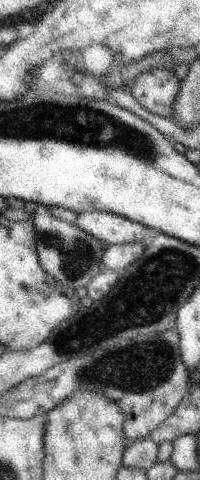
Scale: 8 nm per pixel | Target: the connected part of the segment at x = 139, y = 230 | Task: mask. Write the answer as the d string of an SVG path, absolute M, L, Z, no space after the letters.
M109 212L78 213L74 224L108 245L143 242L146 226Z

